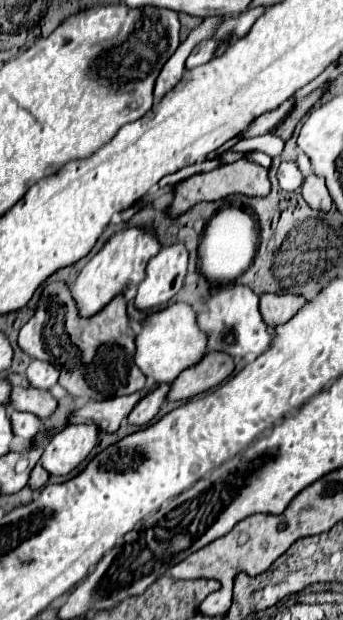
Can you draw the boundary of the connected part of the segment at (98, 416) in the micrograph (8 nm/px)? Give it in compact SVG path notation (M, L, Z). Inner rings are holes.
M149 381L145 385L145 389L125 395L125 397L113 397L109 401L95 401L95 403L87 403L83 407L79 407L73 415L71 415L71 423L87 423L87 425L95 425L99 431L105 433L115 433L121 425L121 421L131 413L131 409L147 395L151 393L155 387L153 381Z

